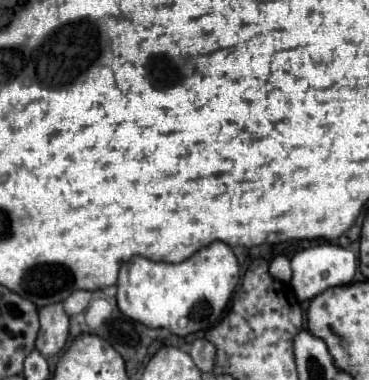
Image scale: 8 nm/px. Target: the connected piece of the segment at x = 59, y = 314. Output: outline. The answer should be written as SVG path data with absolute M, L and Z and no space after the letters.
M45 305L39 309L41 329L37 335L37 349L43 357L51 357L65 347L69 335L69 319L63 311L63 305Z

